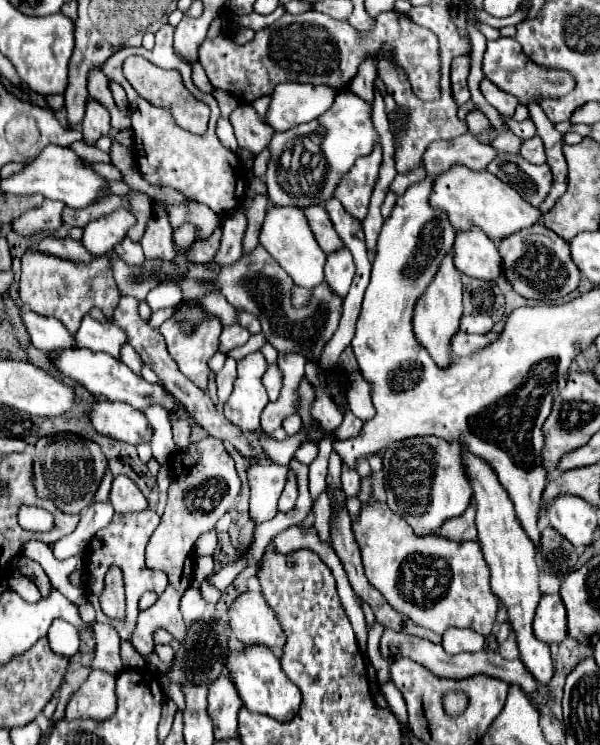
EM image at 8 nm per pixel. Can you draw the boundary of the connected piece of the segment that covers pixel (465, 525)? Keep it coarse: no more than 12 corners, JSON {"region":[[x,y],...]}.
{"region":[[476,506],[446,520],[434,534],[464,542],[478,540]]}

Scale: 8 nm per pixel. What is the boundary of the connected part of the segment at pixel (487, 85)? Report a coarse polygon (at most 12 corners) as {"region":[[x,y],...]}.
{"region":[[482,78],[480,92],[502,114],[512,116],[518,100]]}

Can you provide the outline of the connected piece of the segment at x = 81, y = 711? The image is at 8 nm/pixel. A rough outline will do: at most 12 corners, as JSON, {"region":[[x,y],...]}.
{"region":[[92,670],[70,696],[66,720],[102,722],[116,708],[114,674]]}

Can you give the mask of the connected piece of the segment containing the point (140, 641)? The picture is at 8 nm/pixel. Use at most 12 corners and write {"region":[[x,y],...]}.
{"region":[[222,440],[178,452],[166,512],[146,566],[168,588],[140,612],[132,646],[186,634],[180,598],[192,582],[194,544],[240,492]]}

